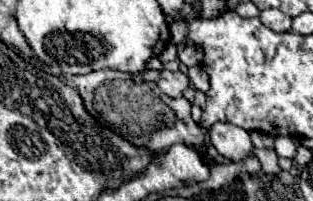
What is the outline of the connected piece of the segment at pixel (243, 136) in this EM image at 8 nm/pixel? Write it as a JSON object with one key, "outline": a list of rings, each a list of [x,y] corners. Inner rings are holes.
{"outline":[[[215,124],[209,130],[209,140],[217,148],[217,152],[231,162],[243,162],[253,154],[249,132],[235,124]]]}

